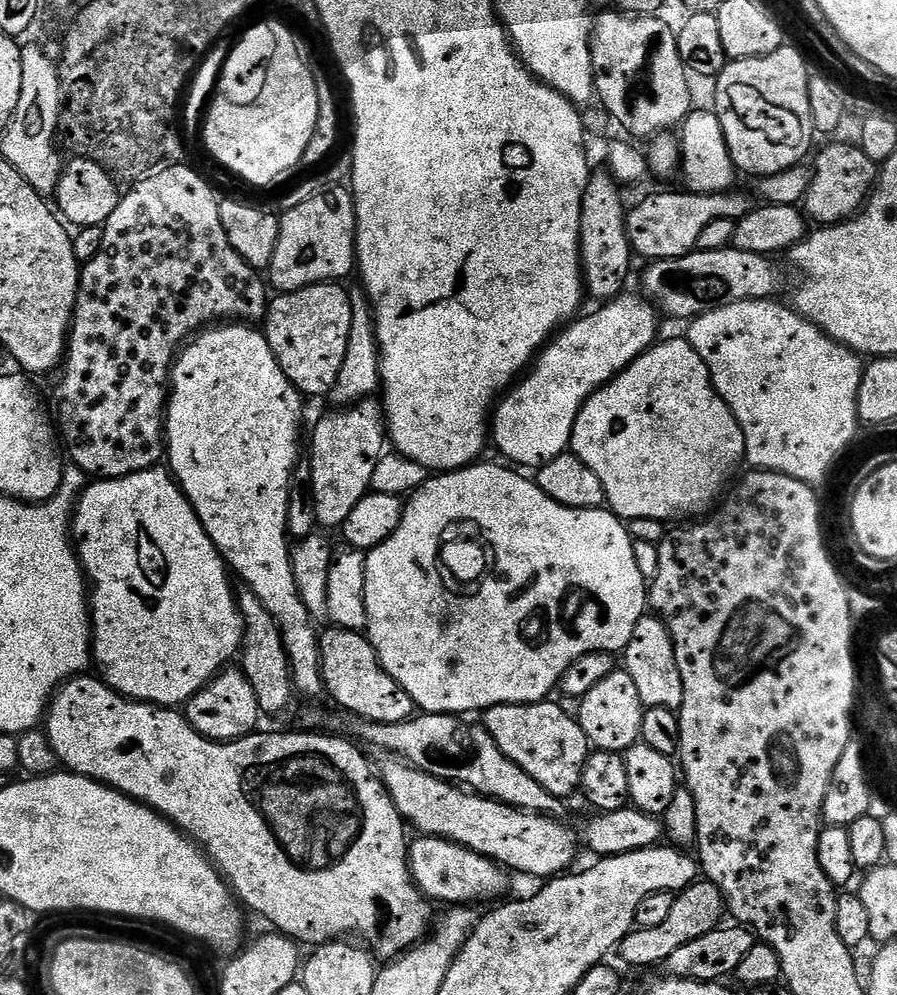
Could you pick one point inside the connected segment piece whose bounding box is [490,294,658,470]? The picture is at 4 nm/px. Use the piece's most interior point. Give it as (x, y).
(533, 425)

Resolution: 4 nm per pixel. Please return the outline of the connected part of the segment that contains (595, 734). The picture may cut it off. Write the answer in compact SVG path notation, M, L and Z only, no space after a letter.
M623 670L606 674L590 694L580 697L581 714L579 722L586 734L589 745L602 752L625 753L640 740L644 703L638 698L638 689L634 686L634 678Z

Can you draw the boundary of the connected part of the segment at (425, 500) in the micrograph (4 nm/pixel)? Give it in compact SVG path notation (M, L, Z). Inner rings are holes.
M477 462L470 464L466 468L458 468L455 472L442 472L433 475L419 489L407 497L404 505L404 513L402 514L402 522L398 522L398 530L394 530L394 534L390 538L386 538L386 542L382 542L377 548L371 549L367 553L365 562L365 606L368 615L368 625L366 635L372 643L372 648L376 652L376 656L380 659L380 665L391 674L398 682L398 686L402 686L402 690L406 690L406 694L410 694L410 698L416 703L417 709L421 713L443 712L445 714L464 714L460 712L477 712L483 713L485 710L498 706L499 704L538 704L549 699L548 696L552 691L561 687L566 670L570 670L570 666L574 662L578 662L578 658L582 658L591 652L611 652L613 654L623 653L626 645L630 642L630 634L634 634L634 626L638 626L638 622L646 615L646 609L650 604L650 588L642 578L642 570L638 570L638 562L634 562L634 546L632 545L632 537L628 535L628 529L625 521L621 520L615 512L607 507L598 508L567 508L558 502L554 502L549 496L540 489L540 485L535 479L527 480L519 476L516 470L511 467L500 464L484 464L485 462Z

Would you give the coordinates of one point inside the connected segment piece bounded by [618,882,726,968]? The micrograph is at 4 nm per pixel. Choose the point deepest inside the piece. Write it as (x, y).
(697, 910)

